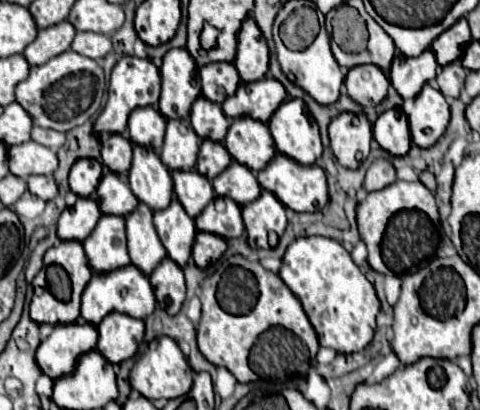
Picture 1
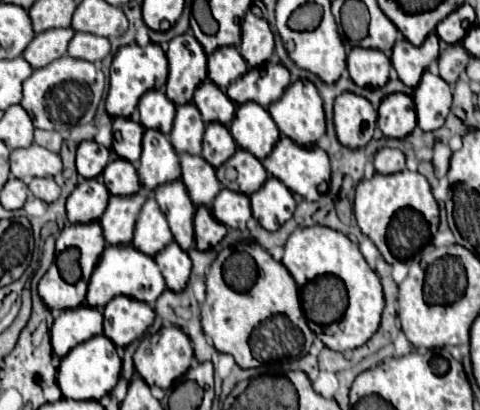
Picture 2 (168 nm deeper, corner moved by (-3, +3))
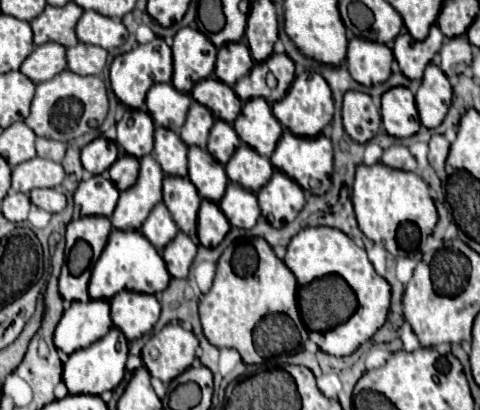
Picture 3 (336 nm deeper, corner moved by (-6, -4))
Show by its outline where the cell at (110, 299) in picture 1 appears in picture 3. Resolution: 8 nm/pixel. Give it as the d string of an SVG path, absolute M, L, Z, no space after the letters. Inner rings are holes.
M112 230L102 256L98 258L98 262L92 268L88 292L90 292L92 300L110 300L112 296L116 296L122 290L144 292L144 294L160 294L166 290L168 282L170 282L170 274L166 270L164 258L142 236L142 232L138 232L138 230L130 230L130 232Z

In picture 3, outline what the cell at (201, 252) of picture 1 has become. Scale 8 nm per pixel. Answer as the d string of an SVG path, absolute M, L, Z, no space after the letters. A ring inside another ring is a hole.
M208 200L202 202L198 212L198 240L206 248L216 248L224 236L228 234L230 224L226 216L220 212L218 204L212 204Z

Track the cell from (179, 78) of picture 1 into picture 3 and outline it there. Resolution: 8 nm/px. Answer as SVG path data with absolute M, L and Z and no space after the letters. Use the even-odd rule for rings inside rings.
M182 28L174 36L172 56L174 56L172 84L174 84L174 88L180 88L180 92L190 94L192 88L200 80L210 78L212 72L214 72L216 48L198 30Z

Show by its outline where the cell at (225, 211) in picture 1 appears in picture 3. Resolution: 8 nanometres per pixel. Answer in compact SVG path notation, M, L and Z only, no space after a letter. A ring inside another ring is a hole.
M228 184L226 194L218 206L228 218L228 222L236 228L252 228L260 216L256 196L238 184Z

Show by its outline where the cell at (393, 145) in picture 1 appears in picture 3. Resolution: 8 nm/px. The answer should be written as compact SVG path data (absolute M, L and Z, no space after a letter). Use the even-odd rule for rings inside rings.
M392 88L382 96L382 124L390 138L410 138L420 128L414 94L408 88Z

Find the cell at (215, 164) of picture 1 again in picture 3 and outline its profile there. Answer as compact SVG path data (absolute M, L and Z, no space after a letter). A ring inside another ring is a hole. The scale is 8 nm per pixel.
M216 120L208 138L210 156L220 164L226 164L238 146L240 146L240 138L234 132L234 128L224 120Z

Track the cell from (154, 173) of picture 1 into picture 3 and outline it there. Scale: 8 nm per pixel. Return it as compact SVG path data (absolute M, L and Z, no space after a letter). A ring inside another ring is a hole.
M156 128L154 132L154 152L156 162L160 164L162 172L166 172L168 176L186 176L188 168L186 168L186 154L188 148L182 144L182 140L178 138L176 132L172 132L170 128Z

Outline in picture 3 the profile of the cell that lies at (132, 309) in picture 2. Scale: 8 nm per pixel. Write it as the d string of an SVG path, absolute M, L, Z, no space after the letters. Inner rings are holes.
M124 290L110 300L110 316L112 324L132 342L154 328L160 316L160 304L156 296Z

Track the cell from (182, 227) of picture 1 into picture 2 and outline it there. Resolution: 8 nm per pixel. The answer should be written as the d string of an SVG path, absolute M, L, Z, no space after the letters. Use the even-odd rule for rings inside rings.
M177 179L159 185L153 193L157 203L161 205L161 211L167 215L175 241L183 249L189 249L195 241L195 233L193 233L195 205L193 201L189 201L189 193L185 185L181 185L181 179Z

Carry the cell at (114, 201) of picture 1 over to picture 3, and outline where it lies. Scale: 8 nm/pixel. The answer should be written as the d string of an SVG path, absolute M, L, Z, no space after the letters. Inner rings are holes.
M122 154L122 156L116 160L116 164L110 166L108 174L110 174L110 180L116 184L116 188L122 192L122 190L132 188L132 184L136 184L138 170L140 170L138 160L132 158L132 156Z

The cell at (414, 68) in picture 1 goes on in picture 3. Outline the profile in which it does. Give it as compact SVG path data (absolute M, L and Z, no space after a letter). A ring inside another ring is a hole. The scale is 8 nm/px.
M438 26L430 28L430 36L424 42L416 42L408 32L400 34L394 40L394 58L408 80L422 80L424 68L432 62L436 52L440 50L444 34Z

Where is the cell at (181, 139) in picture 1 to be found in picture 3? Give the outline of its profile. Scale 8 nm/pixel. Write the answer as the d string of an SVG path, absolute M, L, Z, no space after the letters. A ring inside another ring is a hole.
M192 100L192 108L188 110L188 120L184 122L184 128L180 128L180 140L184 140L186 146L206 148L212 124L214 124L212 112L206 106Z

